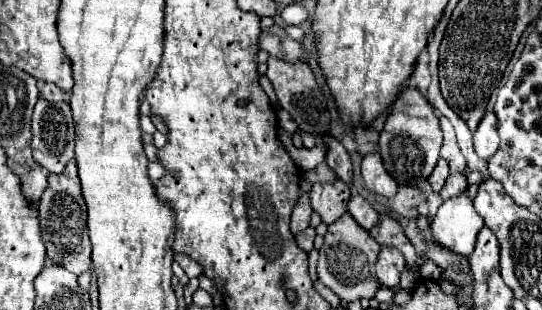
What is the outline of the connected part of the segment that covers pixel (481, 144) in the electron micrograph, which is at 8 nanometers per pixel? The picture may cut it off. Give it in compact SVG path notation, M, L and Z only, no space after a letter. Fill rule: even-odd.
M486 113L474 133L474 149L482 159L490 159L498 149L498 145L500 145L500 137L496 129L496 115Z

